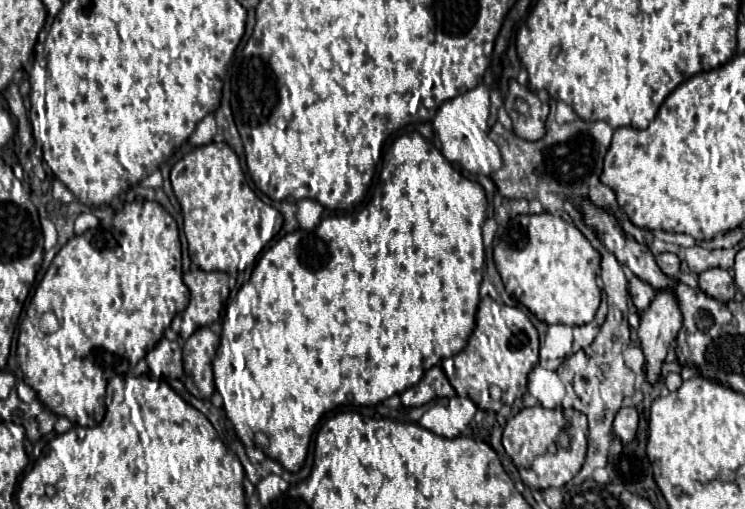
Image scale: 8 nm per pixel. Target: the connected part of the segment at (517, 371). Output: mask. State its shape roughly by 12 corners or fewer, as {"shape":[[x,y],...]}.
{"shape":[[482,298],[468,346],[443,360],[458,396],[487,410],[526,392],[538,332]]}

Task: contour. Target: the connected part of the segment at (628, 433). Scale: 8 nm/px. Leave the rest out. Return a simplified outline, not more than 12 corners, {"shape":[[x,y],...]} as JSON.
{"shape":[[622,406],[612,432],[622,444],[630,444],[638,430],[638,412]]}

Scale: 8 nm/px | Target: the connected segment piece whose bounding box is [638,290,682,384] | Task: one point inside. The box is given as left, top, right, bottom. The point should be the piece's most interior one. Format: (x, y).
(659, 325)

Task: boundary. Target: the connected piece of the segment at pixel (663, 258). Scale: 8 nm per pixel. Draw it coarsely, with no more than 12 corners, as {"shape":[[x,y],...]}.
{"shape":[[672,252],[656,256],[666,276],[680,274],[680,258]]}

